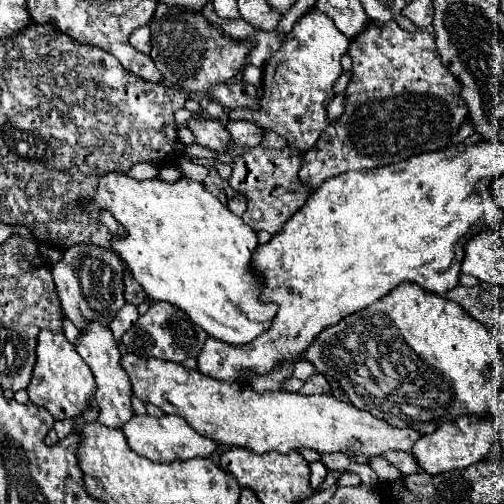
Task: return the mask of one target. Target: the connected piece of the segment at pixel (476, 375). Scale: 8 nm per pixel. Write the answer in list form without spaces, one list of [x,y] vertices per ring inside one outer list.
[[[403,282],[385,298],[379,298],[369,308],[355,312],[335,326],[325,328],[305,352],[305,360],[313,362],[317,372],[329,380],[337,380],[351,404],[359,410],[369,410],[373,416],[399,428],[415,428],[421,434],[431,434],[437,426],[453,422],[459,416],[489,412],[501,390],[503,368],[495,380],[487,380],[483,370],[487,364],[499,364],[503,352],[491,344],[489,332],[475,318],[465,314],[457,302],[449,302],[439,294],[431,294],[417,284]]]

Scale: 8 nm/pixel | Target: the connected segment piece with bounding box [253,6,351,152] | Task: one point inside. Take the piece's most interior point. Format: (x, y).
(297, 81)

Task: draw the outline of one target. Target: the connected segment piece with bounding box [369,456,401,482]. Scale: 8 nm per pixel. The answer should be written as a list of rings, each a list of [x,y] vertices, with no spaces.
[[[377,456],[377,458],[373,458],[373,460],[369,462],[369,466],[377,472],[377,476],[379,476],[379,480],[381,480],[381,482],[387,482],[387,480],[389,480],[389,482],[393,482],[395,478],[399,478],[399,476],[401,476],[401,472],[399,472],[391,462],[385,462],[385,460],[383,460],[383,458],[379,458],[379,456]]]

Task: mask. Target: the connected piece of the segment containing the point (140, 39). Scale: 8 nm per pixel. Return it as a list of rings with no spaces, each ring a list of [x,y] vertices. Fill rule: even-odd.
[[[141,26],[137,30],[133,30],[129,42],[143,54],[151,52],[151,42],[149,42],[149,26]]]

